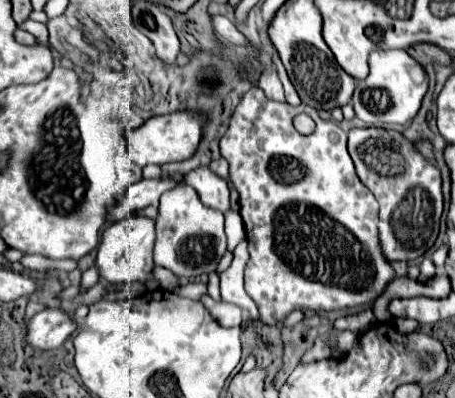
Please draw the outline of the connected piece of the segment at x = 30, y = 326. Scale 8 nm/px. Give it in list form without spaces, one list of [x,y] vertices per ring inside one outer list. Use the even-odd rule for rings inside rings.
[[[45,309],[27,321],[25,341],[33,349],[49,351],[63,345],[73,331],[75,323],[71,315],[67,315],[63,309]]]

